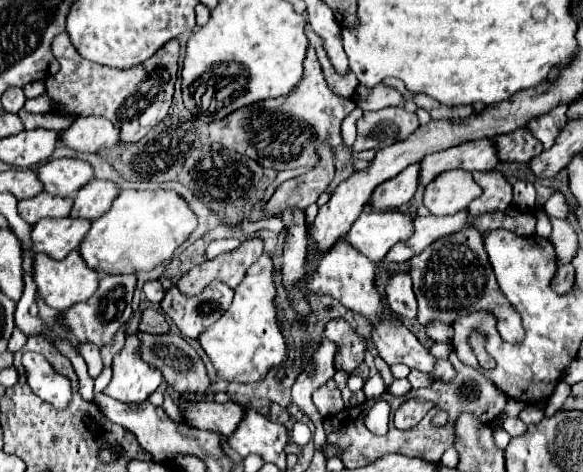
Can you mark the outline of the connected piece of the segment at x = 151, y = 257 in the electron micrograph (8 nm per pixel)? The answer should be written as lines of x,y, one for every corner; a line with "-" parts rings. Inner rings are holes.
171,189
157,191
121,191
113,207
91,223
89,233
79,245
79,253
87,267
97,273
139,273
169,261
179,245
185,243
189,233
197,227
197,217

